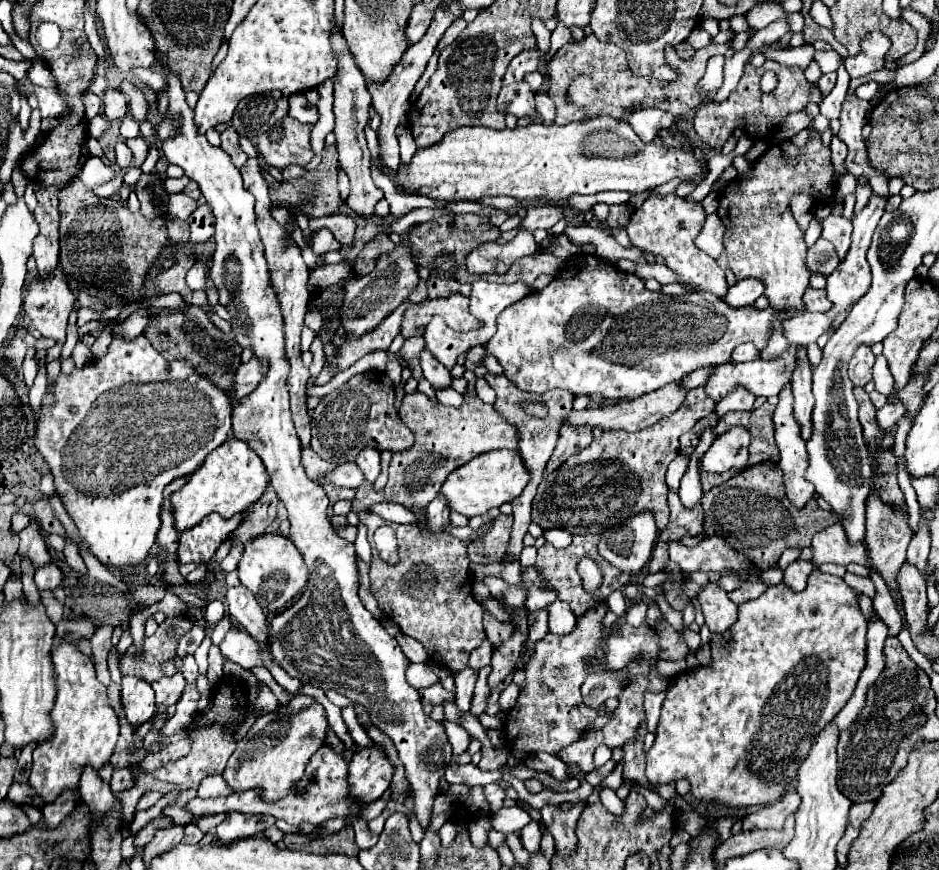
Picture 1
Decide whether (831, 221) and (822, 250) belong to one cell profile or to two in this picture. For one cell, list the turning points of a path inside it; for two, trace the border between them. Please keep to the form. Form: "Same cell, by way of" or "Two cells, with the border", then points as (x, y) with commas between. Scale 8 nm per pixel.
Two cells, with the border (821, 238), (827, 239), (827, 241), (830, 241), (835, 246), (835, 251), (837, 252), (837, 255), (839, 255), (840, 260)

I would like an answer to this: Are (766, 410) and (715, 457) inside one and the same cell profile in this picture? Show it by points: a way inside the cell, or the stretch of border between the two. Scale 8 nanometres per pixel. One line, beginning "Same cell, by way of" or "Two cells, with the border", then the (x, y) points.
Two cells, with the border (716, 436), (722, 435), (724, 431), (737, 425), (747, 427), (751, 432), (748, 466)

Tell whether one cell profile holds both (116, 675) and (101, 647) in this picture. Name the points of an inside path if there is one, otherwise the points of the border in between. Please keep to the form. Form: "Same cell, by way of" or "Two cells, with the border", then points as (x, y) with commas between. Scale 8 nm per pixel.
Two cells, with the border (112, 682), (110, 678), (110, 672), (108, 669), (108, 655), (113, 646)

